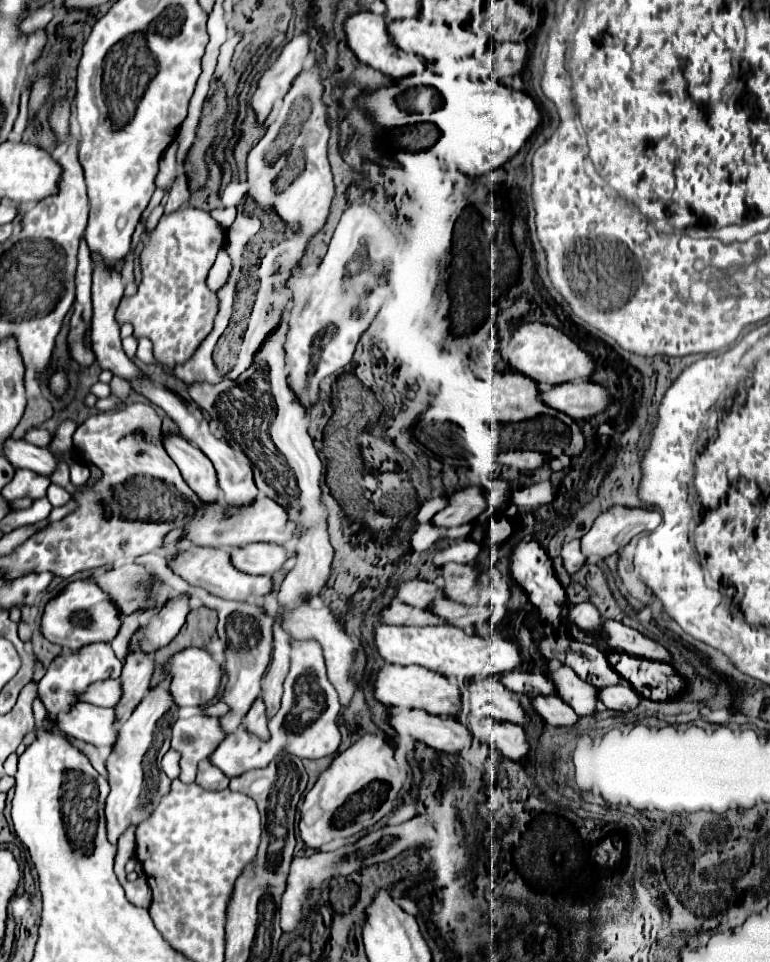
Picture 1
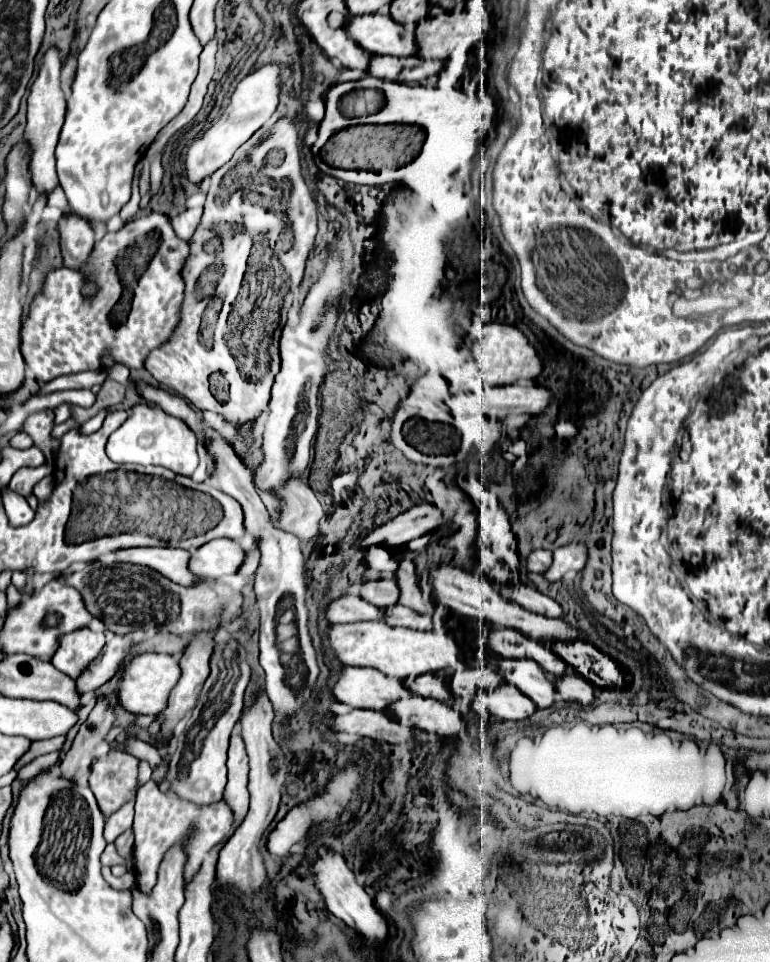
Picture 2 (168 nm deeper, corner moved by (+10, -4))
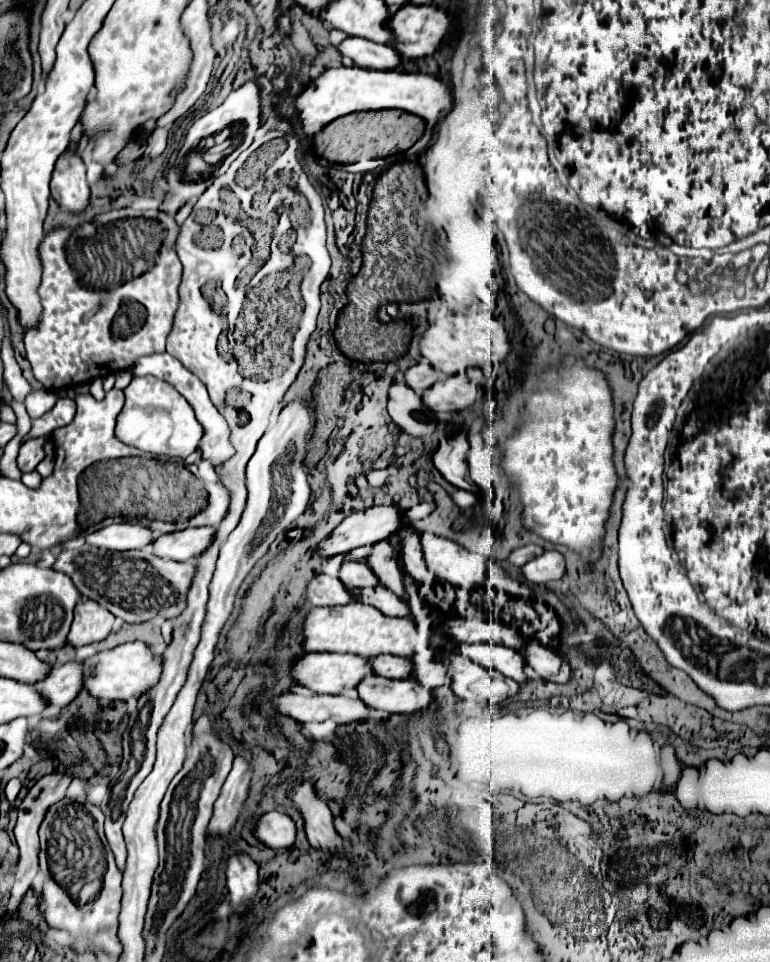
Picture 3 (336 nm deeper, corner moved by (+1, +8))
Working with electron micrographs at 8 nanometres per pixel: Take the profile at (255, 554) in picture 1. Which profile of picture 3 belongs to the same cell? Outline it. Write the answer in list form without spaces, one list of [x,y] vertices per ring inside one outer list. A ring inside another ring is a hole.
[[[194,527],[174,533],[164,533],[156,537],[152,553],[158,557],[168,557],[174,561],[192,561],[202,553],[214,537],[214,527]]]

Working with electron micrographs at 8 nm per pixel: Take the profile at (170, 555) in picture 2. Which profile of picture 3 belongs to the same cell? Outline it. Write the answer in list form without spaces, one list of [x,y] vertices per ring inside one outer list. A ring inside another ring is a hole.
[[[112,523],[86,535],[84,541],[108,551],[130,551],[146,549],[154,541],[154,535],[138,523]]]

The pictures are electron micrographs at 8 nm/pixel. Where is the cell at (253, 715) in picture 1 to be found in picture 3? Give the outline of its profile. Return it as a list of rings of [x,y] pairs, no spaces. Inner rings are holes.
[[[236,757],[234,767],[222,785],[220,797],[214,803],[214,817],[208,825],[210,835],[224,835],[232,829],[234,821],[238,819],[242,805],[248,799],[248,787],[250,787],[250,777],[252,777],[252,767],[246,763],[246,759]]]

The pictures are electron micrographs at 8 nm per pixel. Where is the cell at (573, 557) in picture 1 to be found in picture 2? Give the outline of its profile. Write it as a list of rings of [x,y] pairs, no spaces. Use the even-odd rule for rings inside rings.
[[[547,549],[541,551],[533,551],[527,559],[527,571],[531,573],[545,573],[553,563],[553,553]]]

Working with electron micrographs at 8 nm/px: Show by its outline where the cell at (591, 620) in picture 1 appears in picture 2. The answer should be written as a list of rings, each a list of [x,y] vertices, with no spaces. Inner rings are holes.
[[[521,583],[521,585],[499,585],[499,593],[503,597],[507,597],[509,601],[515,601],[527,609],[533,609],[539,615],[553,617],[553,619],[563,617],[563,609],[555,599],[539,593],[537,589],[525,585],[525,583]]]

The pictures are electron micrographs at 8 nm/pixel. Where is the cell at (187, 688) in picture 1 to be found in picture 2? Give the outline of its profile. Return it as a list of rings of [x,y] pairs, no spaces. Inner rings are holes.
[[[145,653],[133,657],[123,673],[123,679],[119,683],[119,699],[121,705],[139,715],[159,715],[165,705],[169,703],[169,693],[181,679],[181,665],[173,655],[167,653]]]

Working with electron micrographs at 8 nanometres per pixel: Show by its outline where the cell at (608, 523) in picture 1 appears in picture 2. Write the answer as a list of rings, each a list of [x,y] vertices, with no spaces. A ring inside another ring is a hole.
[[[583,541],[567,543],[553,551],[553,565],[545,571],[545,577],[553,583],[559,581],[567,571],[581,571],[587,565],[589,551]]]

